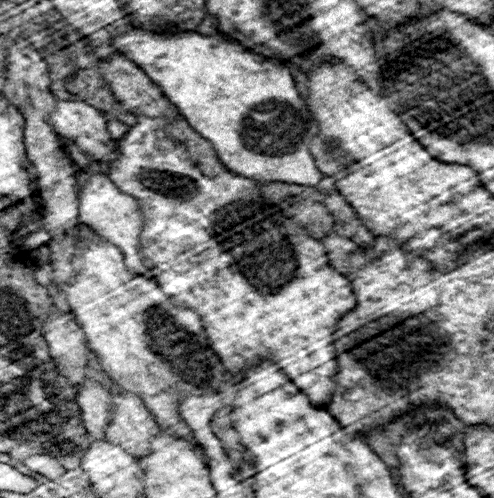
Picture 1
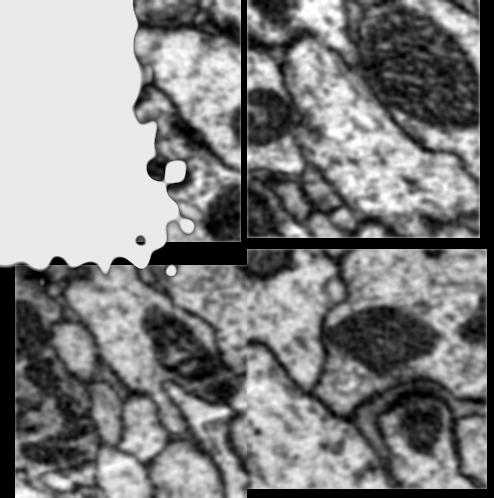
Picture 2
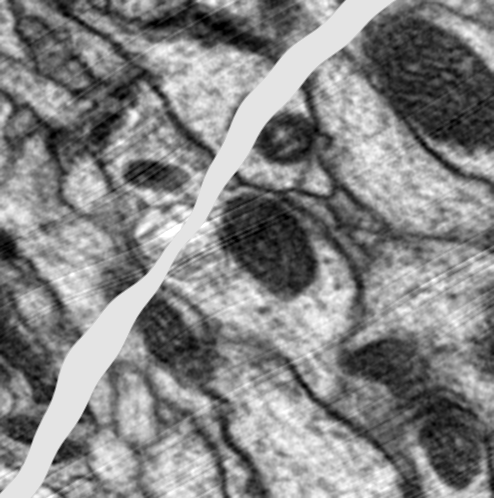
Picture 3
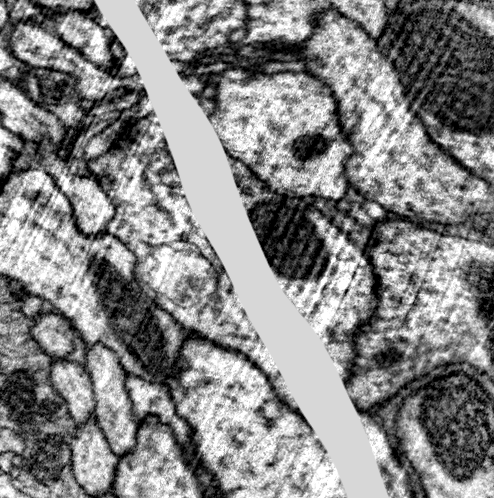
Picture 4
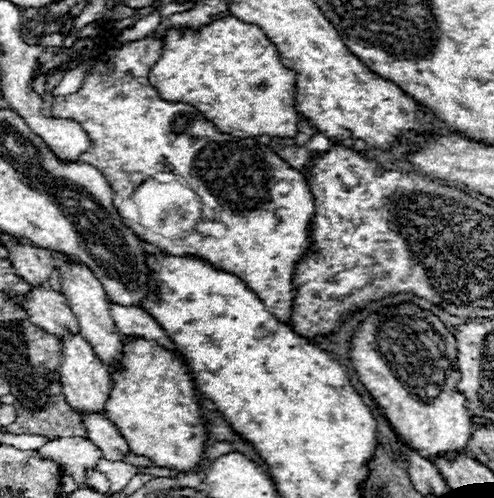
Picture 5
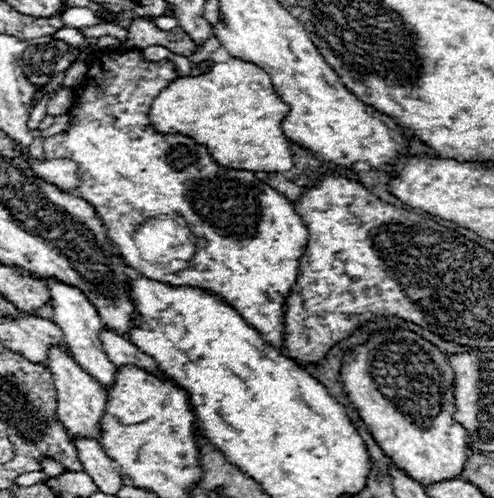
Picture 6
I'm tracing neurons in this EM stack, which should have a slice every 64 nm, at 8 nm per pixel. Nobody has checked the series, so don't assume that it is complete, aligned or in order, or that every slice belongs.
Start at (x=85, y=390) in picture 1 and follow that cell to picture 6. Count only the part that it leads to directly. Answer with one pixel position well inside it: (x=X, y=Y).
(x=31, y=336)

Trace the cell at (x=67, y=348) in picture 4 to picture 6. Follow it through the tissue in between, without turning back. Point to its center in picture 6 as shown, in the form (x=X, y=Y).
(x=27, y=294)

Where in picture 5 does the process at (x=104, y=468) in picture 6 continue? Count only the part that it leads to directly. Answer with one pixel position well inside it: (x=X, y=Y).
(x=100, y=431)

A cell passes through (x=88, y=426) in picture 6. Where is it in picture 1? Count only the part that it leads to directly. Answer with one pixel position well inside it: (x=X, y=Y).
(x=114, y=476)

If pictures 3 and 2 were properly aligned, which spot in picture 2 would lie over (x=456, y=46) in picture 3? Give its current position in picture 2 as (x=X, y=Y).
(x=429, y=24)

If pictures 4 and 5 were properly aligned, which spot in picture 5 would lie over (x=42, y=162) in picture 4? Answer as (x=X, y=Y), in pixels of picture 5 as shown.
(x=14, y=105)

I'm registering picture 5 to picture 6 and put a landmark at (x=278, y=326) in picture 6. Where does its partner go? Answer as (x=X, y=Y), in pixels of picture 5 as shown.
(x=279, y=290)

